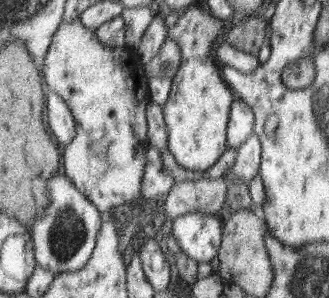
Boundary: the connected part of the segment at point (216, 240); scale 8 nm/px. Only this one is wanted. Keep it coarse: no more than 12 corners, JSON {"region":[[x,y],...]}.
{"region":[[193,212],[170,220],[181,251],[201,263],[218,255],[220,215]]}

